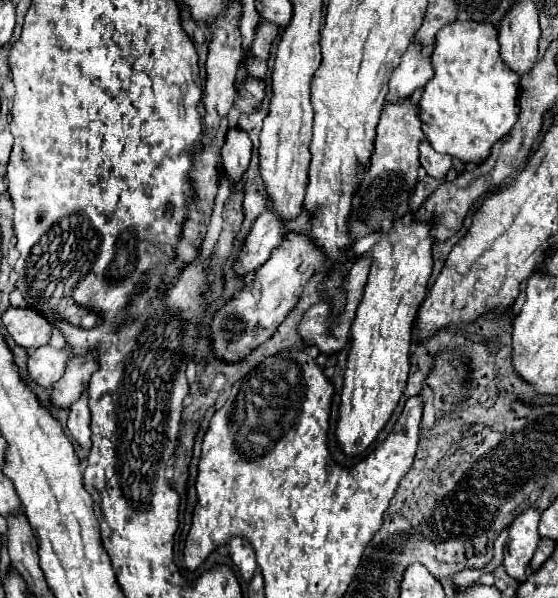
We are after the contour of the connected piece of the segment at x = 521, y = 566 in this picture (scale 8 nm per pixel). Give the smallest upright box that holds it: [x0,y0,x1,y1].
[503,508,541,582]

